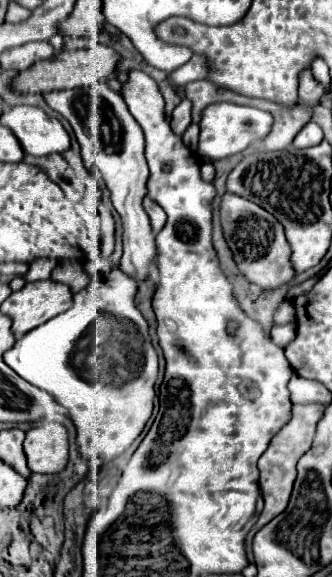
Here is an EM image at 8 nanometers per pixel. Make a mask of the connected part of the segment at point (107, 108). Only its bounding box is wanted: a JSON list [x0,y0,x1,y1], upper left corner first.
[44,82,156,280]

